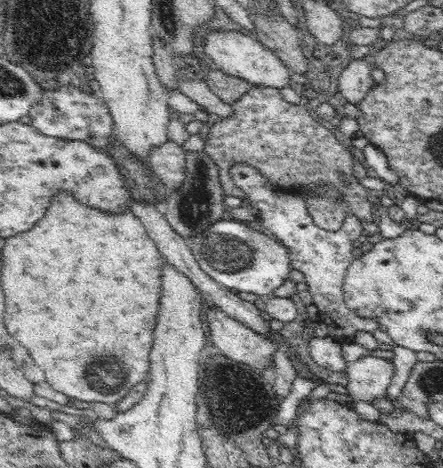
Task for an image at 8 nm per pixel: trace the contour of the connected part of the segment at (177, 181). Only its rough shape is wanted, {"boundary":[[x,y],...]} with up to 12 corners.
{"boundary":[[168,140],[151,150],[150,169],[176,191],[185,182],[186,153]]}

